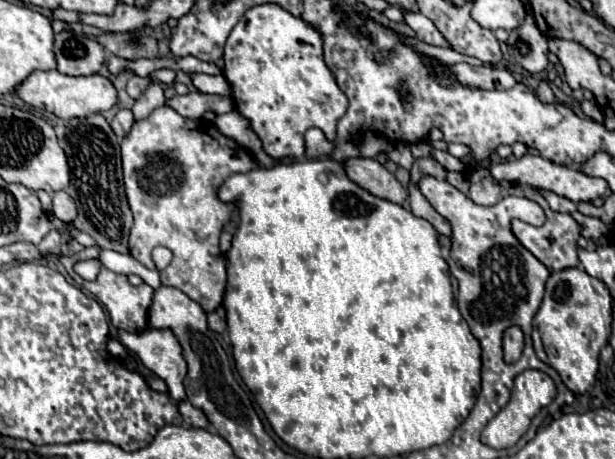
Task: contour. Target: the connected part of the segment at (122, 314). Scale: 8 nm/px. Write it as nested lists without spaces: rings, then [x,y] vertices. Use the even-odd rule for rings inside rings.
[[[91,247],[91,249],[83,249],[83,251],[77,253],[77,255],[59,255],[59,261],[63,263],[63,267],[65,267],[67,273],[71,275],[71,279],[73,279],[81,289],[89,291],[89,293],[107,309],[109,319],[111,319],[111,323],[113,323],[115,327],[125,329],[125,331],[129,331],[129,333],[141,333],[141,331],[145,331],[145,329],[149,327],[149,315],[147,315],[147,313],[149,313],[149,307],[151,307],[151,301],[153,301],[153,293],[155,293],[155,291],[153,291],[149,285],[145,285],[145,283],[143,283],[141,287],[133,287],[133,285],[127,281],[125,275],[113,273],[113,271],[109,271],[107,267],[101,269],[99,277],[97,277],[93,283],[81,279],[81,277],[73,271],[73,263],[77,263],[77,261],[81,261],[81,259],[87,259],[87,257],[97,257],[97,255],[99,255],[97,247]]]

